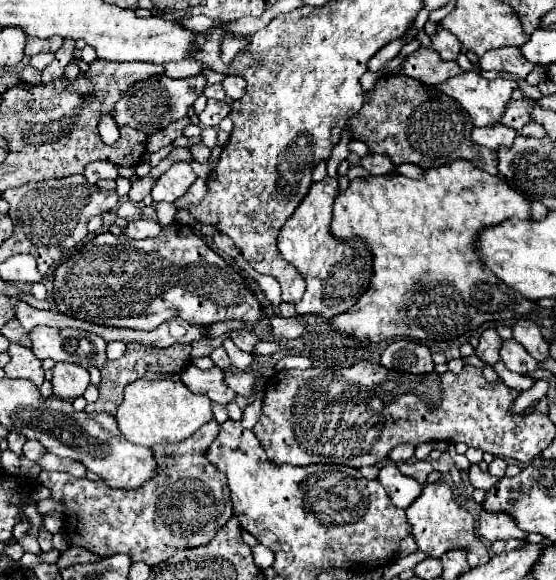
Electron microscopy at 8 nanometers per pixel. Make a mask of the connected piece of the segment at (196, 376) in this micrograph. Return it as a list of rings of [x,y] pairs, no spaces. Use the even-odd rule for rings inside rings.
[[[187,366],[183,370],[183,384],[197,394],[209,396],[217,404],[229,404],[235,400],[235,392],[223,384],[223,370],[213,366],[209,370],[199,370],[197,366]]]

